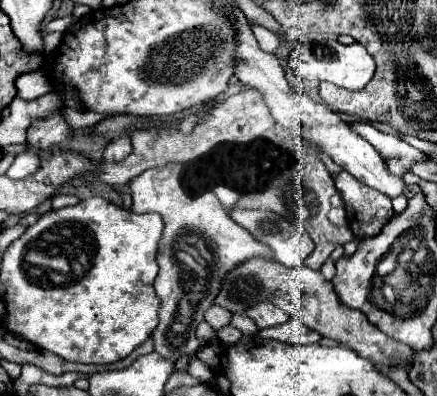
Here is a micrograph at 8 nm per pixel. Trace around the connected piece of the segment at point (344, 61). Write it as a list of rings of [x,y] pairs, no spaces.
[[[297,41],[289,53],[289,67],[307,81],[329,81],[339,87],[357,91],[367,85],[375,73],[375,59],[359,43],[343,45],[339,41]]]

